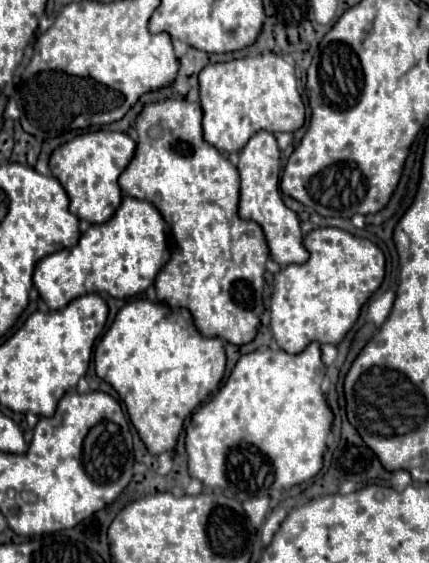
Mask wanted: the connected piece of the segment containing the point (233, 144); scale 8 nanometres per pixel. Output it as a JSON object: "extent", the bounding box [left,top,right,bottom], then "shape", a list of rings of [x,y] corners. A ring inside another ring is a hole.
{"extent":[198,53,304,153],"shape":[[[266,53],[206,65],[198,81],[204,111],[204,139],[218,151],[240,153],[246,141],[260,129],[270,133],[294,133],[304,125],[304,103],[298,93],[294,65],[280,55]]]}

